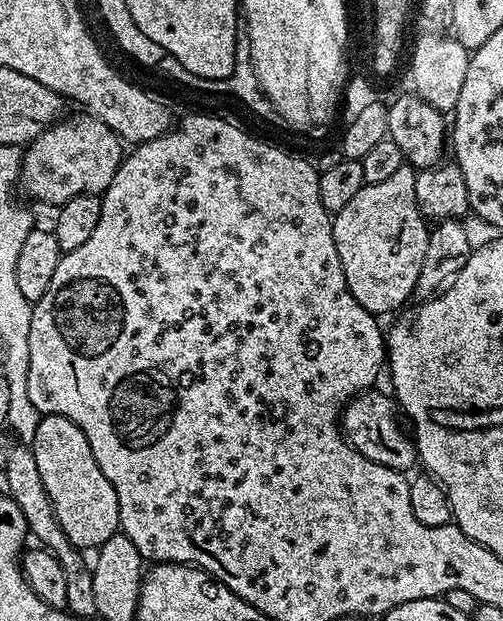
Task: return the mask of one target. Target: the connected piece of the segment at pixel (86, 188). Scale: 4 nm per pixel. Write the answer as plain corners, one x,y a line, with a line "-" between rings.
77,114
74,120
62,118
29,141
21,158
19,188
33,200
60,206
76,196
104,194
123,159
122,141
94,116

